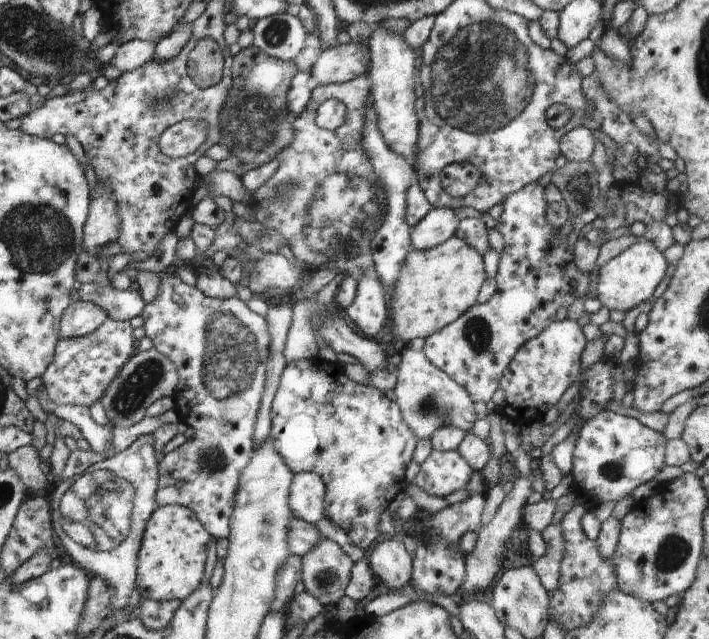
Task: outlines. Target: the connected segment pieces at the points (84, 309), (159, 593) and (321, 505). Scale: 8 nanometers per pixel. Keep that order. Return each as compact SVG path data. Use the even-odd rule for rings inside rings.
M92 301L71 302L61 316L58 338L78 338L92 334L107 317L107 312Z
M160 505L146 523L137 556L136 590L142 599L158 602L188 598L204 576L207 546L211 536L189 508Z
M296 473L293 476L289 505L293 516L315 524L325 516L324 481L314 473Z

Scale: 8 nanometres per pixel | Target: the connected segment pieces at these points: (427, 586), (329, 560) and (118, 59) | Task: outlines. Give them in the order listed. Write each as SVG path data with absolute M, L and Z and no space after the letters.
M474 471L470 476L467 487L464 488L469 492L468 498L460 502L448 505L441 511L432 513L426 520L426 534L428 542L433 549L432 554L427 553L424 544L417 546L416 553L413 557L413 569L411 576L411 585L415 592L426 597L434 595L450 596L458 592L462 580L464 580L465 558L458 550L458 541L463 534L467 532L478 533L483 527L482 510L486 504L487 483L484 481L480 471Z
M324 537L301 557L302 584L325 607L336 606L345 595L354 563L331 539Z
M140 39L122 43L109 64L120 70L120 72L137 69L152 58L155 44Z

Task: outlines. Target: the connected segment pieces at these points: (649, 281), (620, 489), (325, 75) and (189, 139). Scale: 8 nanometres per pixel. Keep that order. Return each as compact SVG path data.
M640 239L601 266L598 282L595 285L595 298L598 298L610 311L627 312L642 302L652 300L652 294L666 276L666 270L668 270L668 262L664 254L654 246L652 241Z
M598 411L578 432L570 473L595 504L626 497L664 468L666 443L661 432L650 429L638 419L614 411Z
M346 43L323 49L308 71L314 86L345 83L368 72L371 54L362 43Z
M183 119L169 126L159 138L160 150L168 158L182 158L197 150L206 140L208 124L200 119Z

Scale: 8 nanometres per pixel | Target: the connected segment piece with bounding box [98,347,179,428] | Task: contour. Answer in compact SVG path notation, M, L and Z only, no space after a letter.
M156 347L146 351L137 350L122 366L98 401L101 401L112 428L128 428L144 418L147 408L153 402L162 397L172 397L178 379L174 363L166 355L160 354Z

